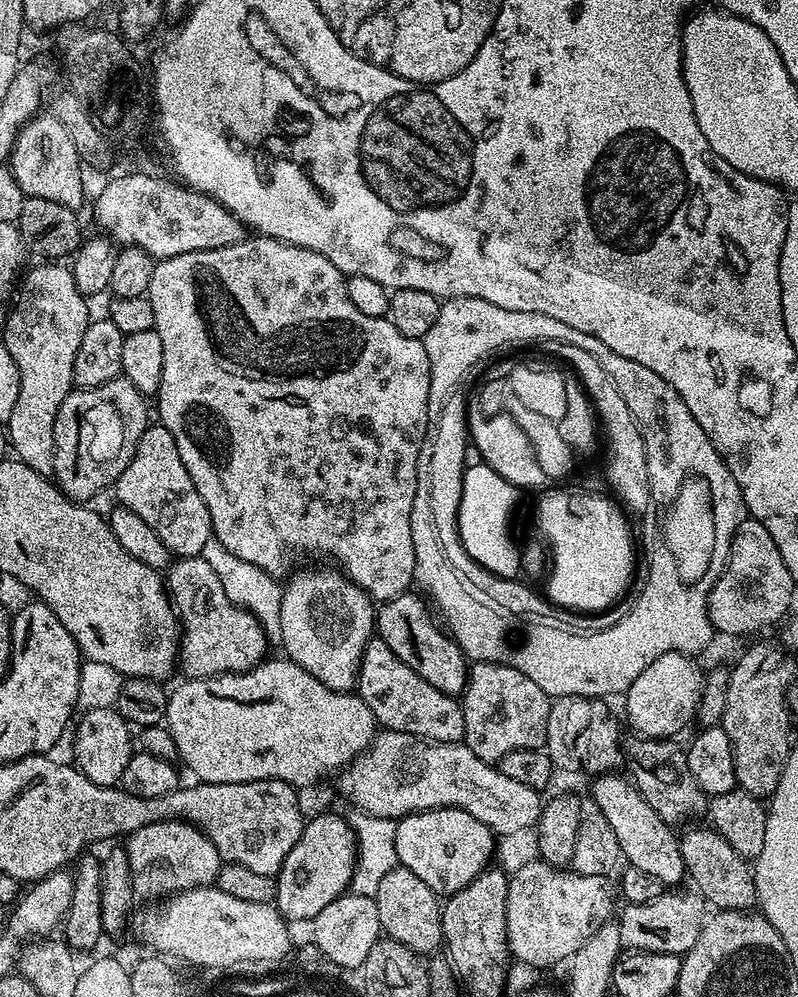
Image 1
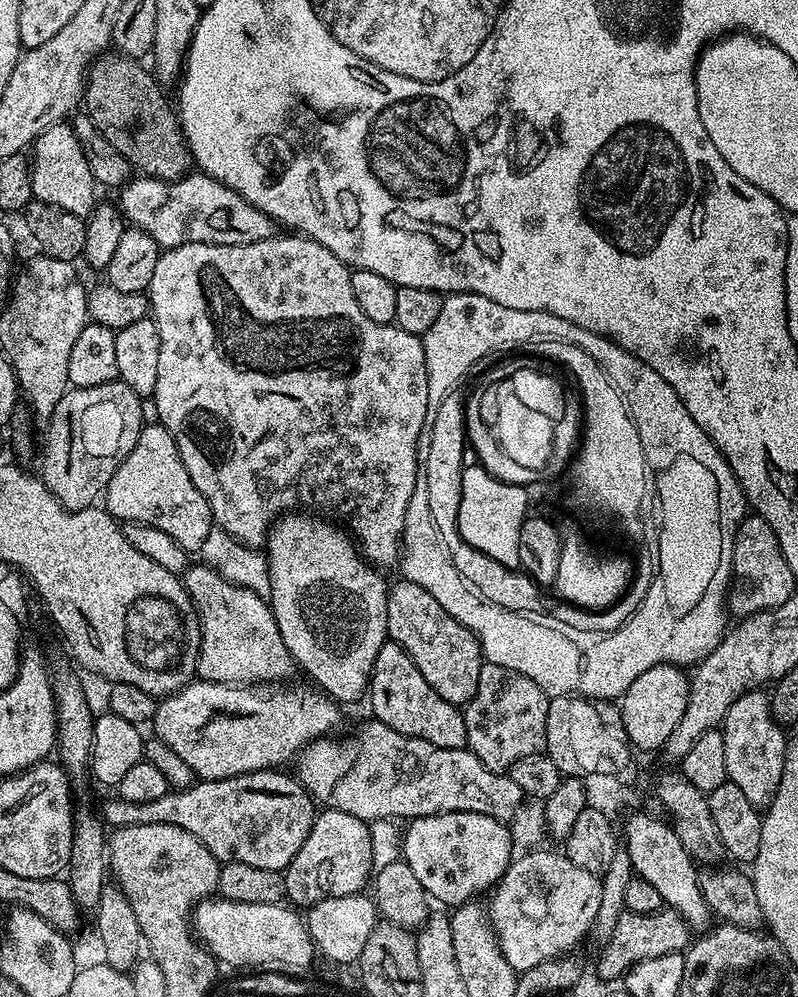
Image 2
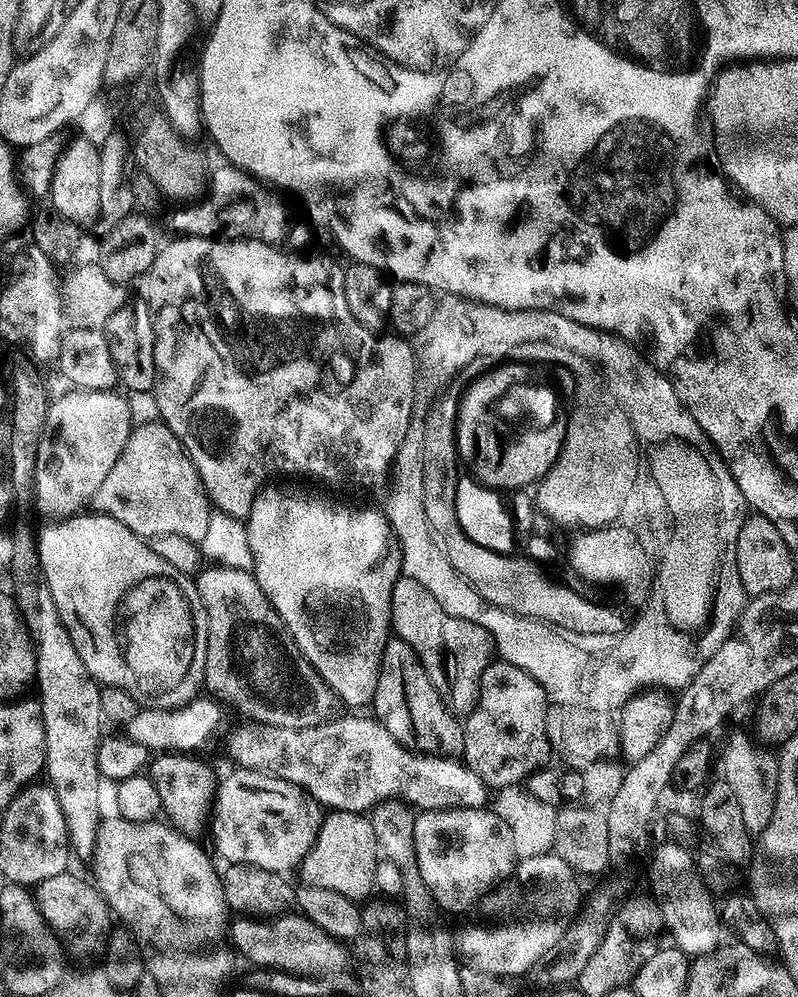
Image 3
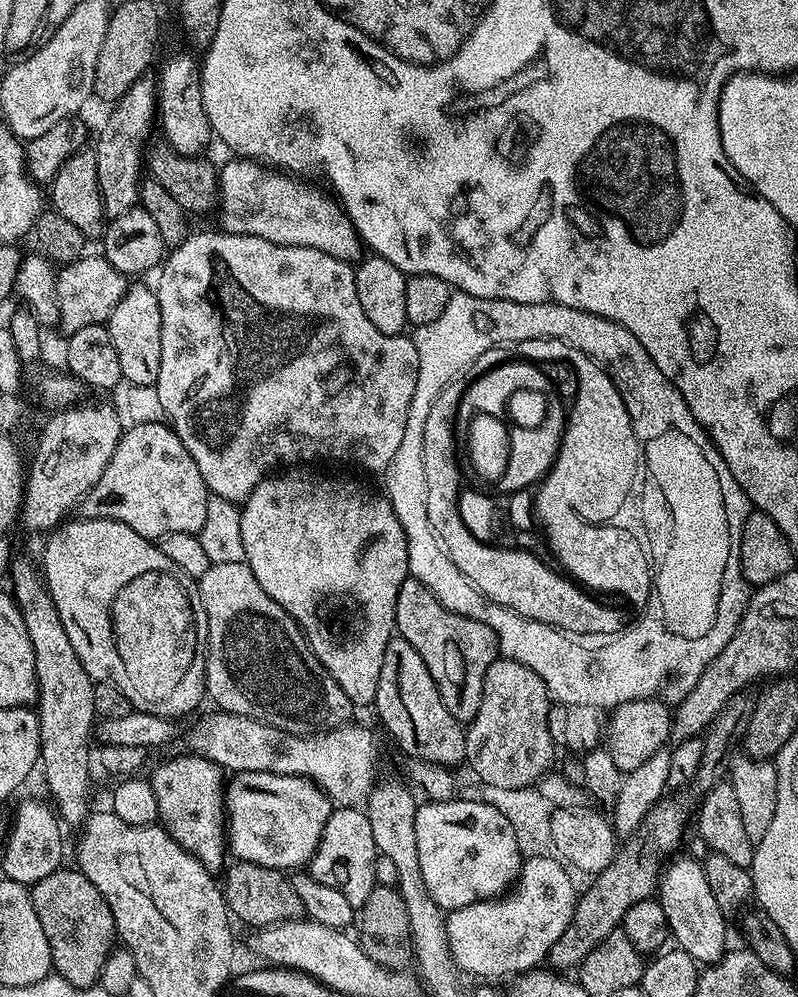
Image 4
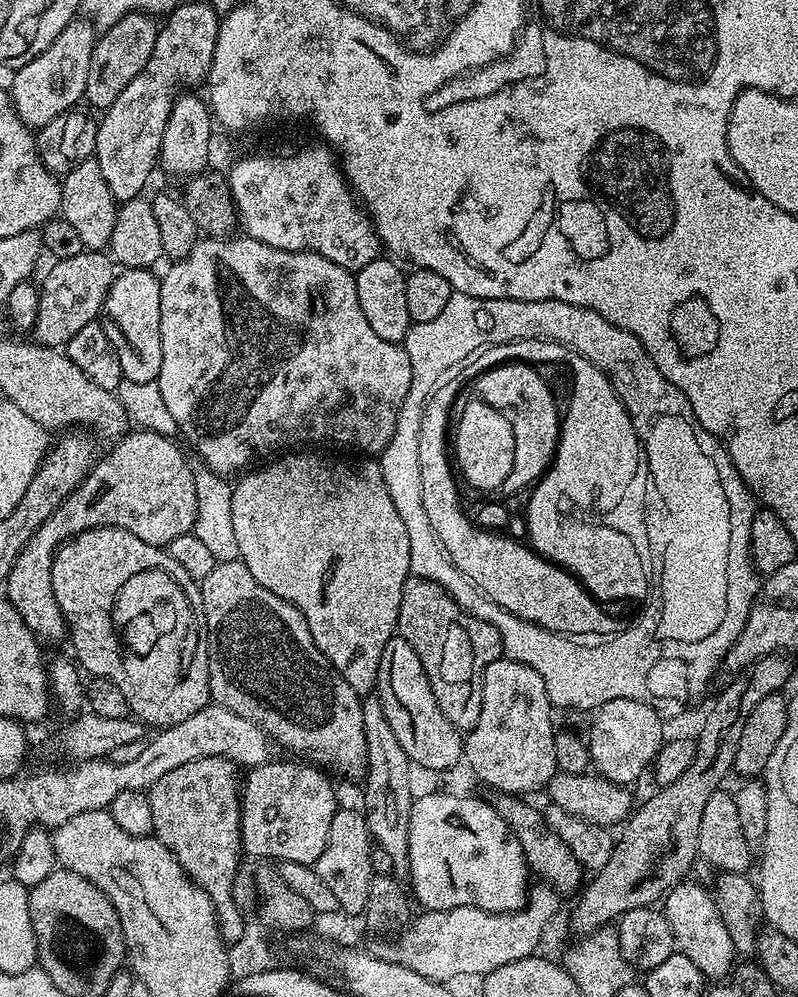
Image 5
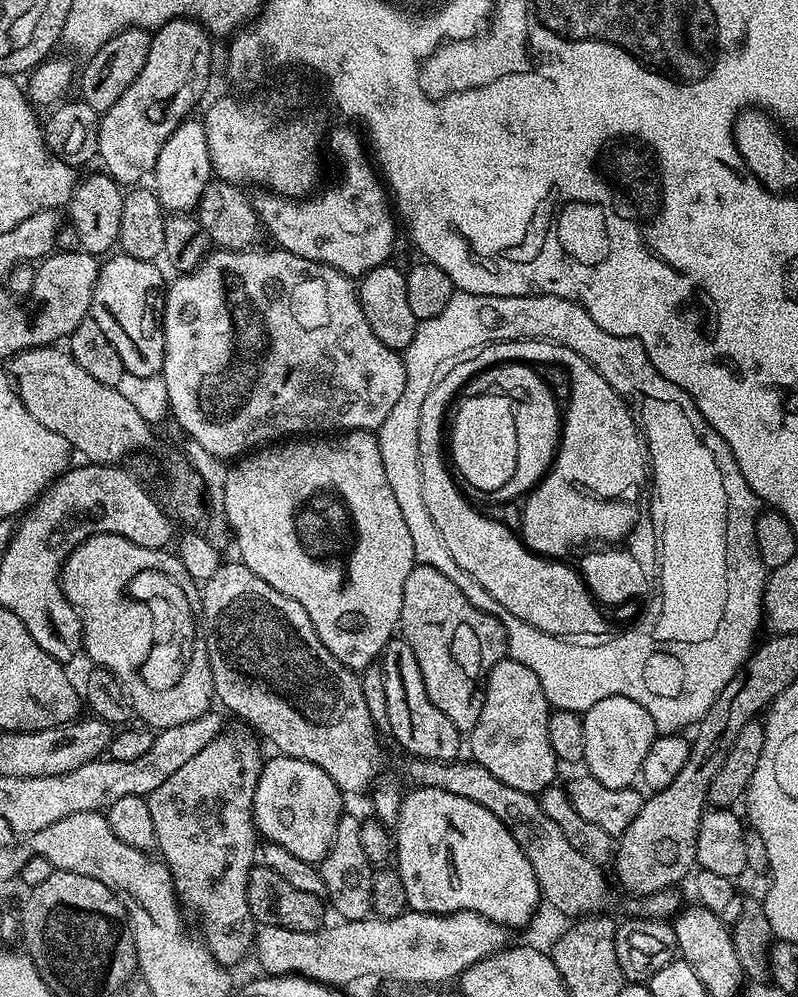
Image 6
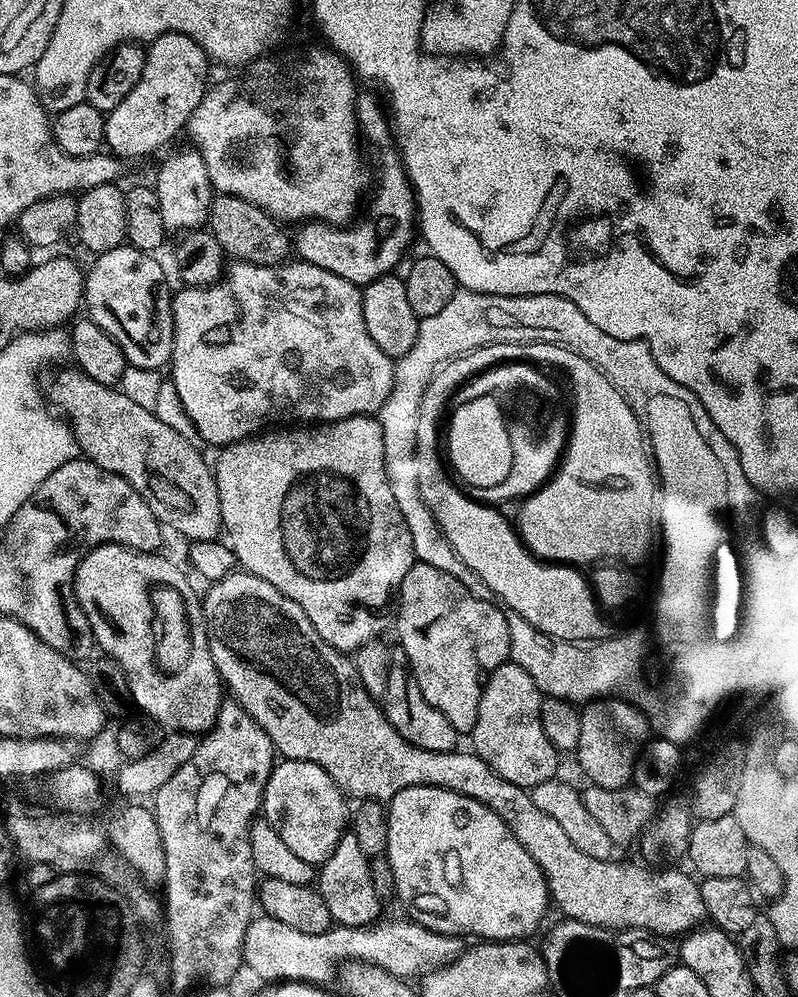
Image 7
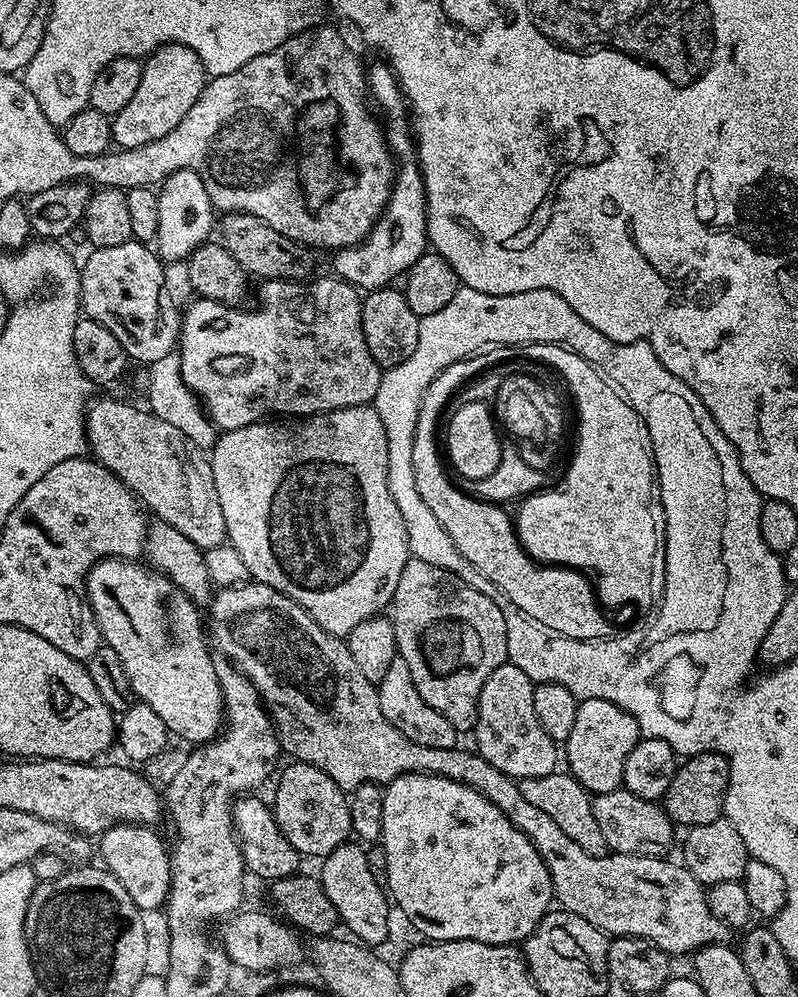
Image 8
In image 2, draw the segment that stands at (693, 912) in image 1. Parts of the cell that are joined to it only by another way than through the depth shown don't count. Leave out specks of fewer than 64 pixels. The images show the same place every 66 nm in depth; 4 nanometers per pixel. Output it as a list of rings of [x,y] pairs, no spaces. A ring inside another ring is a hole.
[[[625,910],[614,926],[614,934],[603,945],[596,972],[604,980],[619,981],[638,962],[646,958],[658,958],[662,954],[684,952],[690,944],[690,929],[681,916],[671,910],[661,910],[650,914],[638,914]]]

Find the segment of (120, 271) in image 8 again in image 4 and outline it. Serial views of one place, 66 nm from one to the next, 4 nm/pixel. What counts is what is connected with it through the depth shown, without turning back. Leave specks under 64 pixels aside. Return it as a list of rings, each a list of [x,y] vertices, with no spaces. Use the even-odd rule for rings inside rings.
[[[136,282],[113,308],[106,321],[110,338],[114,342],[114,350],[118,350],[118,366],[122,366],[124,380],[129,385],[155,385],[160,365],[160,307],[156,301],[156,293],[151,287]]]

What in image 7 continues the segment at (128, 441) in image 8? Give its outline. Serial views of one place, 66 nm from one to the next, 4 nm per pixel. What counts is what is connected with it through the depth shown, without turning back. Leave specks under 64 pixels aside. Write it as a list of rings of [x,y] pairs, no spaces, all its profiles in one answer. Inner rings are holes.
[[[75,367],[63,368],[53,378],[52,389],[47,389],[46,396],[53,409],[61,408],[56,410],[62,413],[63,419],[69,424],[83,459],[102,466],[102,470],[110,470],[110,474],[126,478],[126,482],[138,490],[146,506],[150,506],[161,525],[168,527],[169,524],[178,535],[185,536],[185,541],[217,539],[222,532],[222,510],[216,474],[213,465],[209,461],[207,464],[203,454],[195,448],[197,445],[182,438],[178,430],[170,430],[170,426],[158,419],[153,411],[141,408],[113,385],[95,382]]]

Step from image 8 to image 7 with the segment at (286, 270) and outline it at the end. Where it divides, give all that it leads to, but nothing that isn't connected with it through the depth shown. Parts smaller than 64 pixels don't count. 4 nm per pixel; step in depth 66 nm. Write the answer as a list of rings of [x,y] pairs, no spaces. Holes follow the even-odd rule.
[[[219,194],[212,197],[206,228],[218,240],[218,244],[225,254],[233,261],[270,268],[285,263],[290,256],[290,236],[287,236],[279,227],[283,228],[267,212],[263,212],[250,202]]]

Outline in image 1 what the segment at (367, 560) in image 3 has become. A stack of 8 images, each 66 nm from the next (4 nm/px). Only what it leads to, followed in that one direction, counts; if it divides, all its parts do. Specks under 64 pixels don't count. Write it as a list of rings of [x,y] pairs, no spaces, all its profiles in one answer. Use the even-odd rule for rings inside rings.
[[[332,568],[300,572],[283,585],[279,643],[284,644],[283,655],[287,659],[314,674],[326,687],[352,692],[358,684],[362,654],[374,636],[376,608],[367,592],[343,571]]]

